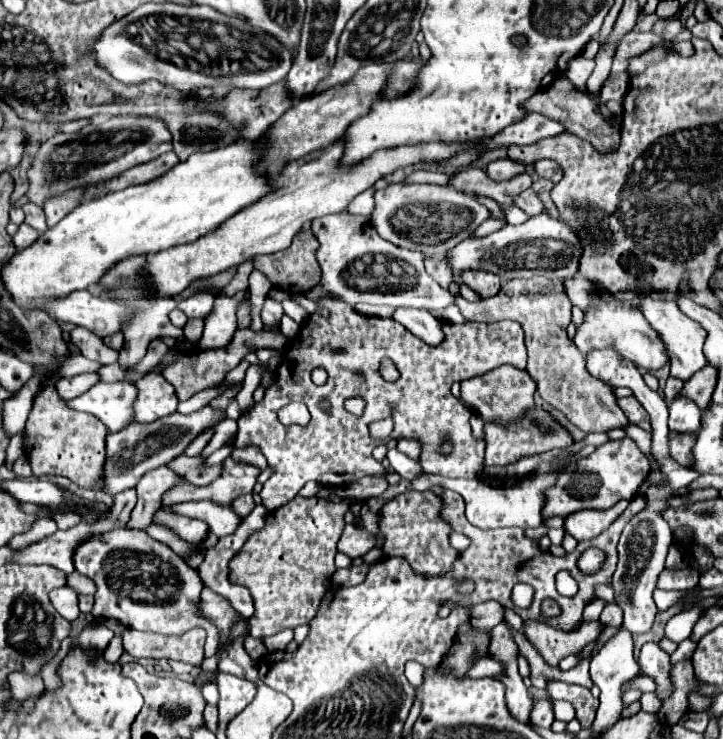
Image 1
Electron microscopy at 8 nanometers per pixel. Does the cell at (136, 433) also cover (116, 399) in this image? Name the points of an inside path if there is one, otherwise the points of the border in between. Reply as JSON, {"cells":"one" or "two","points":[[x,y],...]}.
{"cells":"two","points":[[109,431],[118,432],[118,430],[122,430],[122,428],[129,426],[131,423]]}

